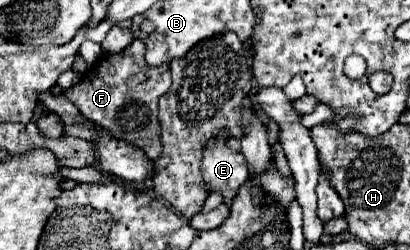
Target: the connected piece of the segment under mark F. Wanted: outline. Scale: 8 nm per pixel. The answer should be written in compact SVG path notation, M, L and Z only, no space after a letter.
M133 40L123 52L115 56L101 56L95 66L81 78L79 84L65 90L79 112L93 120L99 128L107 130L113 138L125 140L141 148L151 160L161 156L161 124L157 118L157 102L171 88L169 64L149 66L145 62L145 44Z

